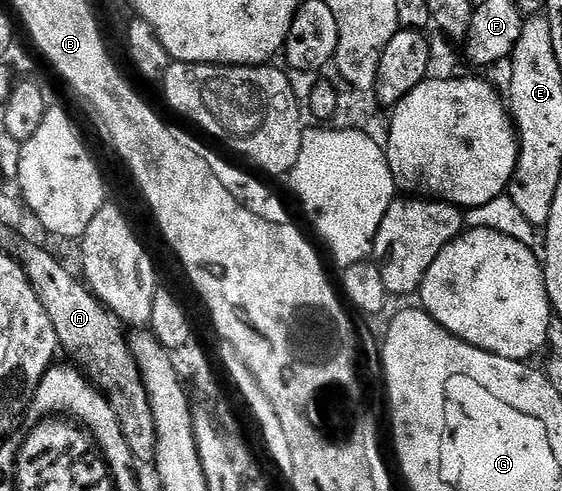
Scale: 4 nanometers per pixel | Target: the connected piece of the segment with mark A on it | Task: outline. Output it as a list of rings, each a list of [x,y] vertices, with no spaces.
[[[77,279],[74,283],[48,283],[46,290],[47,298],[44,307],[53,325],[58,325],[55,331],[60,331],[58,339],[63,352],[68,353],[70,355],[68,357],[72,358],[77,366],[90,376],[92,383],[105,392],[105,396],[110,400],[119,416],[121,427],[123,427],[124,435],[131,447],[135,462],[142,467],[152,467],[155,463],[156,443],[154,417],[139,367],[137,363],[132,363],[134,359],[130,359],[130,355],[128,355],[131,349],[128,345],[128,337],[123,323],[114,313],[110,312],[99,298],[92,294],[81,280]]]

